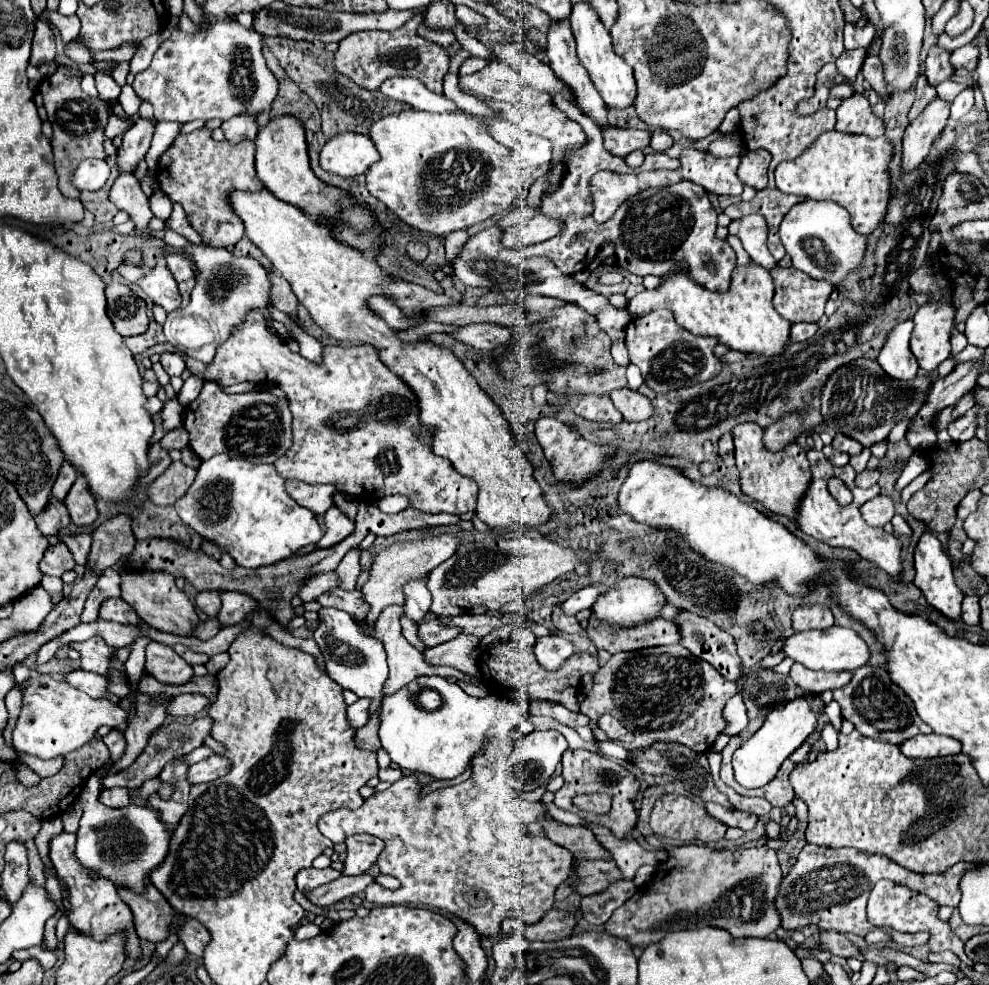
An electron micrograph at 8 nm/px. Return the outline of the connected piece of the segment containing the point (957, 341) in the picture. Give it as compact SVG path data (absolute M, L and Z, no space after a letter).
M954 330L952 332L952 354L950 354L950 358L956 358L964 348L966 348L966 336L962 332Z

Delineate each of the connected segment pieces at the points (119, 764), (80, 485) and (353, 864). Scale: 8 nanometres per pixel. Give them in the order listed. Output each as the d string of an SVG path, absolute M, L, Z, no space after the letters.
M138 690L134 692L136 696L136 716L130 720L126 732L124 732L124 738L126 738L126 750L122 754L120 760L112 762L110 770L106 772L106 776L110 774L116 774L116 772L122 772L124 768L128 768L138 756L140 752L146 748L150 736L164 724L166 720L166 708L165 706L150 706L148 700L150 696L142 696L138 694Z
M84 476L76 478L76 482L72 484L68 496L64 498L64 504L66 504L74 524L88 526L98 516L96 506L94 506L94 496L92 496L92 492L88 492L88 484L86 484Z
M356 834L346 840L348 852L344 860L344 874L358 876L364 874L380 856L382 840L372 834Z

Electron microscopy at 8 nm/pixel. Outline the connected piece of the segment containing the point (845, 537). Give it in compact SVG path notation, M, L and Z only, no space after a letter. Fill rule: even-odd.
M814 448L808 450L808 462L810 462L810 468L812 468L812 480L810 480L810 484L808 484L808 488L806 488L806 492L804 492L804 496L802 496L800 502L798 502L796 516L794 516L796 526L798 526L802 532L806 532L806 534L810 534L810 536L814 536L814 538L818 538L818 540L830 544L830 546L852 548L852 550L856 550L862 558L868 558L868 560L876 562L876 564L878 564L882 570L886 570L890 576L900 578L900 572L902 572L902 560L900 560L902 542L900 542L894 534L886 534L882 528L872 528L872 526L868 526L868 524L864 522L862 514L860 514L860 504L864 504L864 502L870 500L870 498L876 498L876 496L880 494L880 486L874 484L874 486L868 488L868 490L856 488L856 486L854 486L856 470L854 470L850 464L846 464L846 466L842 466L842 468L832 466L832 464L824 458L824 454L818 452L818 450L814 450ZM830 478L840 478L840 480L844 480L844 484L852 490L854 500L852 500L848 506L840 506L840 504L836 502L836 498L828 492L826 484L828 484Z

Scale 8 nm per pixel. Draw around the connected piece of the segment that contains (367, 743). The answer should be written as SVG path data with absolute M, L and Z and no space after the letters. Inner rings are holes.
M378 710L374 712L371 719L368 720L368 724L366 726L362 726L362 728L358 728L356 730L356 734L354 734L354 740L356 740L356 744L360 746L360 748L366 748L366 750L376 750L381 748L381 744L378 738L378 730L379 730L379 718L378 718Z

